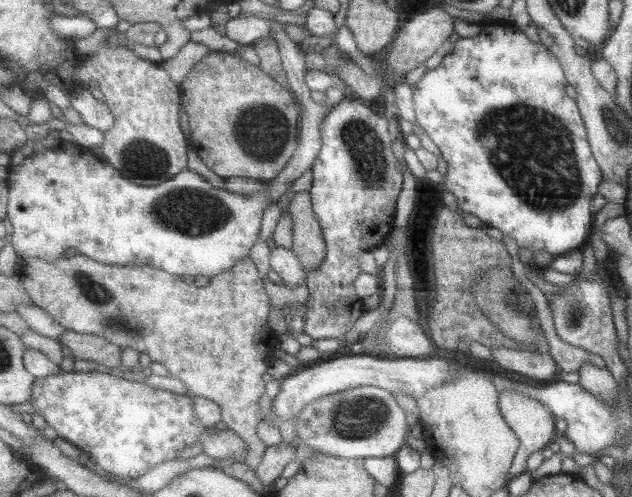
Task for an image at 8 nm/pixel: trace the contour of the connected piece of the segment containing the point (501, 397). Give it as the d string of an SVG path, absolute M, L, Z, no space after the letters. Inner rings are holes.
M503 389L498 394L498 410L504 418L506 425L514 432L518 438L519 446L514 454L510 469L506 471L506 480L509 481L514 475L526 471L528 456L535 451L548 447L549 441L557 434L554 429L554 417L542 406L534 401L511 389Z

